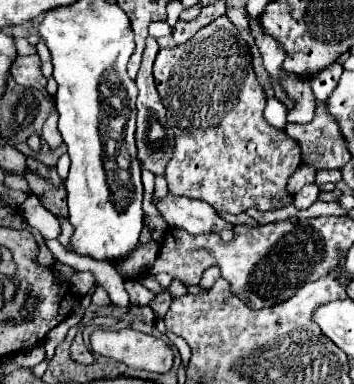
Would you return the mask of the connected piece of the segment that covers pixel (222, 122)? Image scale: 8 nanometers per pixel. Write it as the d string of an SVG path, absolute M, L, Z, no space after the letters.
M221 16L201 28L189 42L159 50L153 66L153 78L161 102L167 108L167 124L177 130L175 154L165 172L171 194L197 198L213 206L217 212L231 214L241 214L247 208L267 212L293 202L285 184L287 178L301 166L299 144L295 144L295 140L291 140L283 130L265 122L265 94L255 80L249 46L227 16Z

